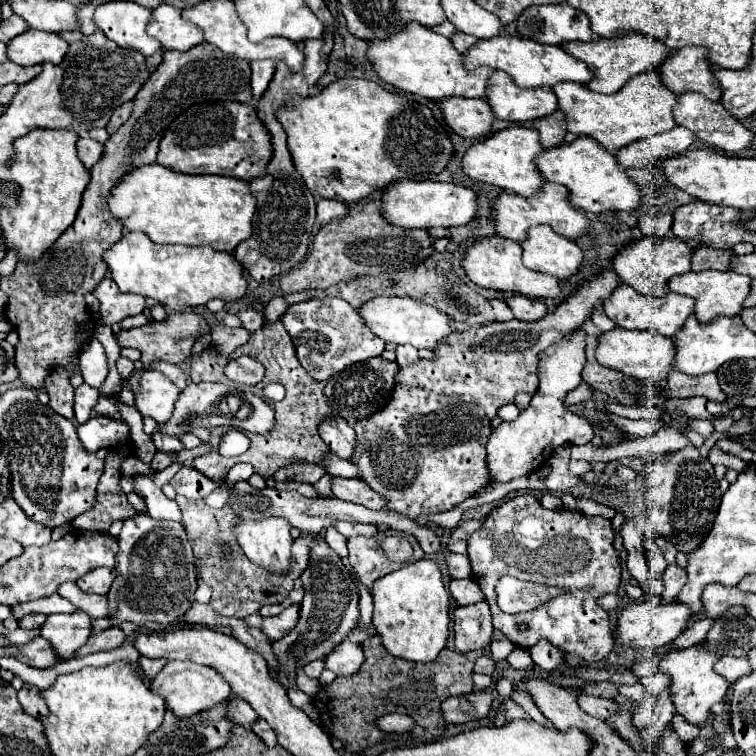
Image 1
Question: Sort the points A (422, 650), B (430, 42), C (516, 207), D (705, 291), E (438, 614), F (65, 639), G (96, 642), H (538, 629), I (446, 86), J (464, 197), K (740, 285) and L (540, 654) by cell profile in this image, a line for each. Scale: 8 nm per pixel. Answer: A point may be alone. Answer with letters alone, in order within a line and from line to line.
A E
B I
C
D K
F
G
H
J
L

